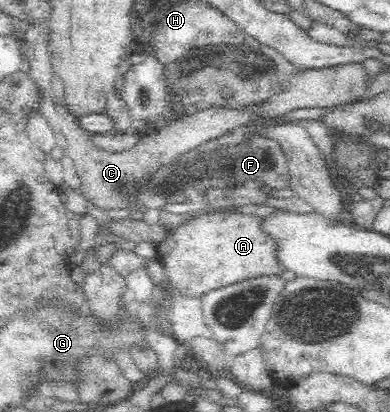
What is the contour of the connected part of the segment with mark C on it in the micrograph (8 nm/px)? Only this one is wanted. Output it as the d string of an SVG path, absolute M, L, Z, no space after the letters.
M35 18L33 22L28 23L20 37L23 43L22 53L31 67L28 74L41 84L40 116L55 133L56 146L61 148L65 156L73 160L76 172L82 180L81 194L89 202L105 210L119 206L123 208L126 204L124 201L128 192L127 188L133 189L137 180L145 178L159 164L165 164L185 152L191 152L199 144L205 144L223 134L232 133L237 128L248 127L249 129L255 125L265 126L266 122L273 118L284 121L284 116L293 110L333 109L339 105L352 103L364 95L367 85L367 76L362 66L337 66L337 68L323 70L299 71L284 80L284 86L279 93L265 98L262 102L239 106L239 108L207 107L206 110L198 111L194 116L185 117L175 124L147 134L147 138L141 139L132 149L120 153L108 153L94 143L92 134L79 125L79 120L66 110L65 104L55 105L53 103L50 81L54 75L48 58L49 42L51 42L49 25L47 18Z

